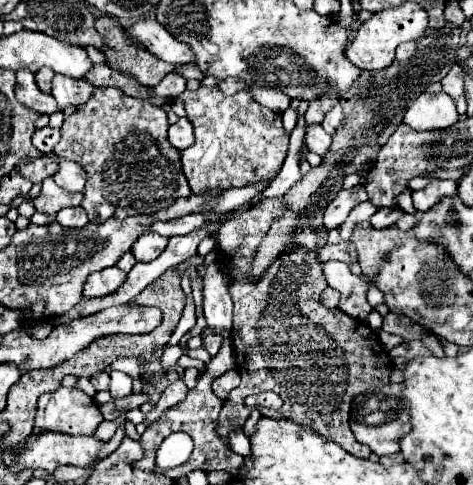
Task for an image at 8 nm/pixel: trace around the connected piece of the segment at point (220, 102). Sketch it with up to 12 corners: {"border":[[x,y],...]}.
{"border":[[185,90],[193,194],[275,176],[281,114],[249,92]]}

